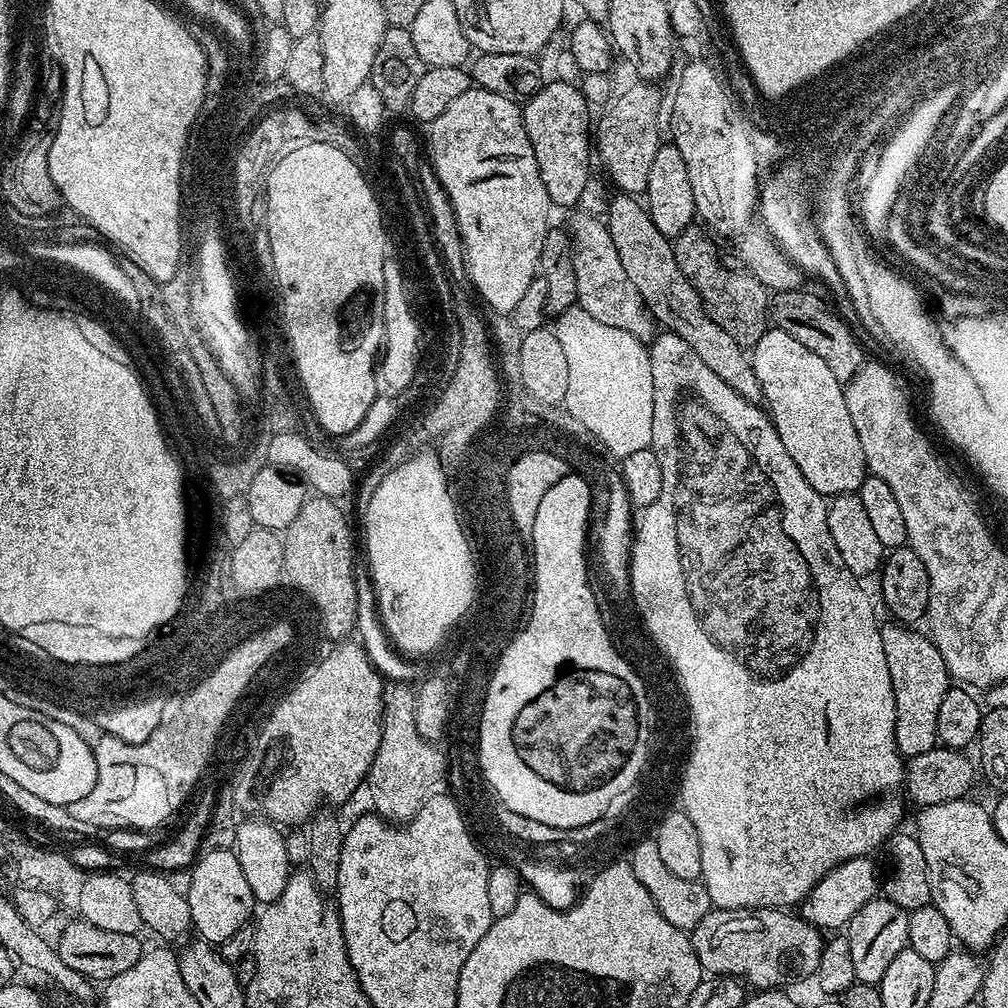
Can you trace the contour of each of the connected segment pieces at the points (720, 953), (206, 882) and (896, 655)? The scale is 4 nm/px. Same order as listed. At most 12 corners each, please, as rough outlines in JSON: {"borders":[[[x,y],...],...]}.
{"borders":[[[717,908],[701,969],[756,990],[811,977],[825,937],[783,908]],[[205,851],[186,895],[199,939],[218,946],[258,905],[235,851]],[[880,629],[904,758],[938,744],[950,687],[931,638]]]}

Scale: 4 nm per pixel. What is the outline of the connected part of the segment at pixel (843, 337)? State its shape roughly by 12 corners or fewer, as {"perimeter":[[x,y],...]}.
{"perimeter":[[808,291],[775,293],[771,323],[853,380],[865,363],[849,321]]}

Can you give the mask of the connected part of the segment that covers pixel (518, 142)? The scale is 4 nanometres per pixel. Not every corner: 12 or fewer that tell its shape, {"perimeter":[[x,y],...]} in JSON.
{"perimeter":[[521,105],[427,125],[467,279],[511,314],[550,227]]}

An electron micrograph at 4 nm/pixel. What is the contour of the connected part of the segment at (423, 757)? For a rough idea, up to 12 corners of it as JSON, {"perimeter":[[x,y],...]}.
{"perimeter":[[403,683],[384,690],[366,777],[375,815],[413,820],[446,780]]}

